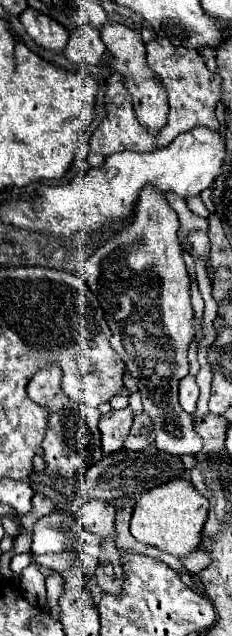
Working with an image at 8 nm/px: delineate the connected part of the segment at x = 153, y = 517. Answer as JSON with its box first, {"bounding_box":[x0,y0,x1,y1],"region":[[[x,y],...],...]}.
{"bounding_box":[131,476,207,556],"region":[[[183,476],[183,480],[171,480],[171,484],[151,488],[151,492],[143,492],[143,496],[137,498],[131,516],[131,534],[143,544],[155,546],[173,556],[185,556],[193,552],[201,542],[201,530],[207,520],[207,510],[207,498],[199,494],[189,478]]]}

